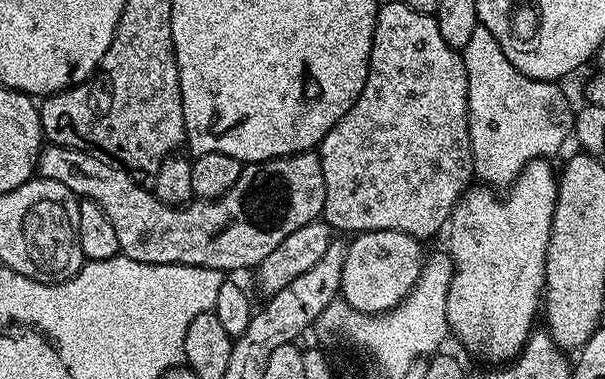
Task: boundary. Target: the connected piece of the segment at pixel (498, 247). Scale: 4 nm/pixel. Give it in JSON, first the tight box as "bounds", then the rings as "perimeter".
{"bounds":[446,158,558,362],"perimeter":[[[546,158],[533,160],[531,164],[526,165],[522,169],[522,173],[514,183],[505,189],[503,196],[497,196],[495,189],[490,186],[471,186],[463,192],[459,198],[454,212],[450,215],[448,221],[448,233],[450,232],[450,245],[448,251],[452,262],[454,263],[454,273],[452,274],[452,282],[448,286],[448,306],[446,307],[446,317],[448,318],[448,326],[451,333],[471,352],[474,356],[479,356],[482,360],[494,360],[490,362],[509,362],[515,356],[522,353],[522,347],[526,345],[526,340],[531,332],[535,331],[534,315],[539,315],[540,305],[544,300],[544,289],[546,287],[546,251],[548,250],[548,238],[552,234],[552,218],[556,210],[556,202],[558,201],[558,176],[556,168],[550,165],[551,161]]]}

